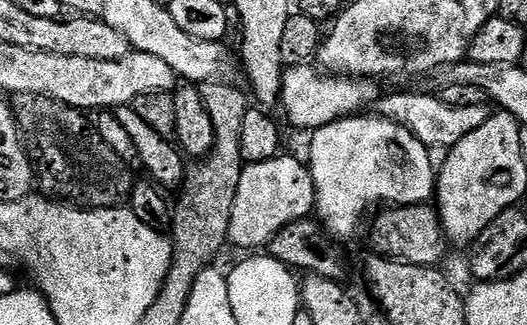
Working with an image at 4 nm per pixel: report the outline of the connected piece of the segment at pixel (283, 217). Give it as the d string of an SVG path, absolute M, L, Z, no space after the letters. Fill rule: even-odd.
M279 154L275 158L275 160L265 160L264 162L256 162L255 164L247 163L245 167L243 167L242 170L242 178L240 180L239 184L239 193L236 196L236 202L235 202L235 209L233 210L232 214L232 220L231 220L231 228L230 228L230 237L229 237L229 243L231 245L235 244L238 248L256 248L252 250L262 250L265 248L262 248L271 243L273 241L274 236L277 235L277 233L280 230L284 230L286 226L291 224L292 222L296 222L297 220L304 220L307 219L315 211L316 208L316 193L314 191L314 179L310 176L310 170L309 167L305 163L302 164L298 160L293 160L292 157L286 156L287 154Z

